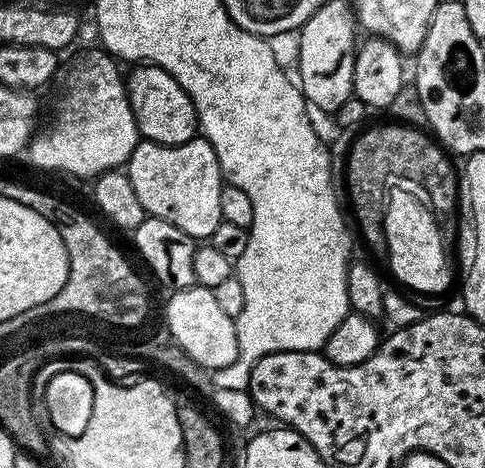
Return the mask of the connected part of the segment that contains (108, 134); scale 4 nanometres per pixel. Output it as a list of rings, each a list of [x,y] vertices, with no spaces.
[[[102,47],[94,48],[89,50],[67,74],[62,74],[63,90],[60,91],[59,102],[55,105],[55,118],[32,136],[29,154],[31,153],[32,163],[39,169],[56,169],[59,173],[72,173],[75,177],[94,179],[100,173],[109,173],[126,166],[132,151],[141,140],[131,110],[129,89],[125,84],[124,74],[123,77],[119,74],[120,66],[116,58]]]

